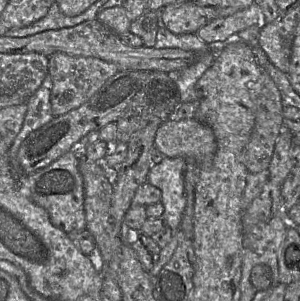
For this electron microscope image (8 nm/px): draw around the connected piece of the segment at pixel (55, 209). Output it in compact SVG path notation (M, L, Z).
M76 149L76 151L65 153L48 167L28 177L17 178L25 194L46 209L52 224L67 234L86 229L84 183L79 170L79 161L80 157Z

